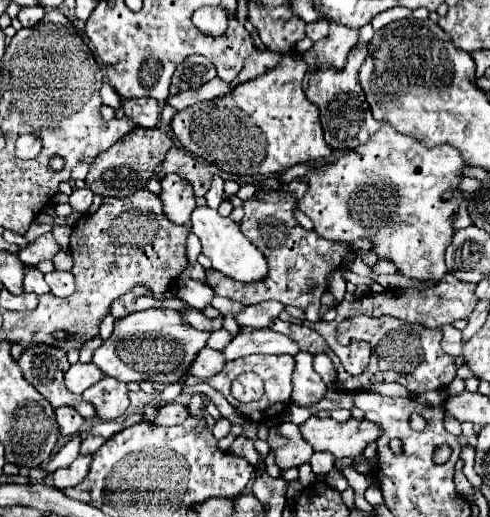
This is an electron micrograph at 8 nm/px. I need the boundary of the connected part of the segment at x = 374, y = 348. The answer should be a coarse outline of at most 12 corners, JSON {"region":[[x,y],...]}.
{"region":[[389,316],[339,324],[341,342],[367,340],[359,376],[337,372],[337,390],[399,382],[415,394],[447,388],[453,356],[441,328]]}

